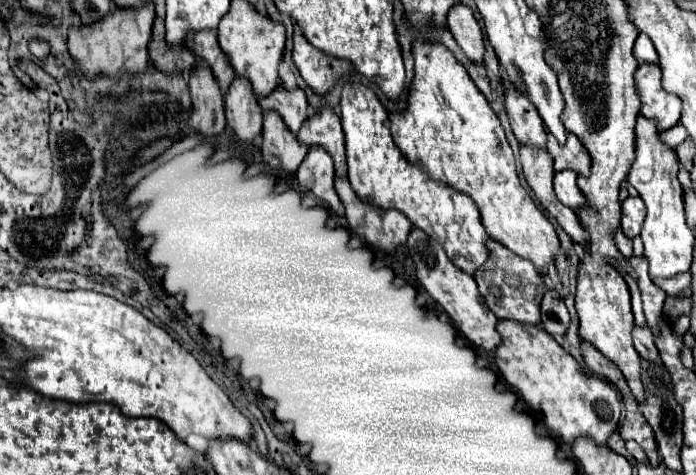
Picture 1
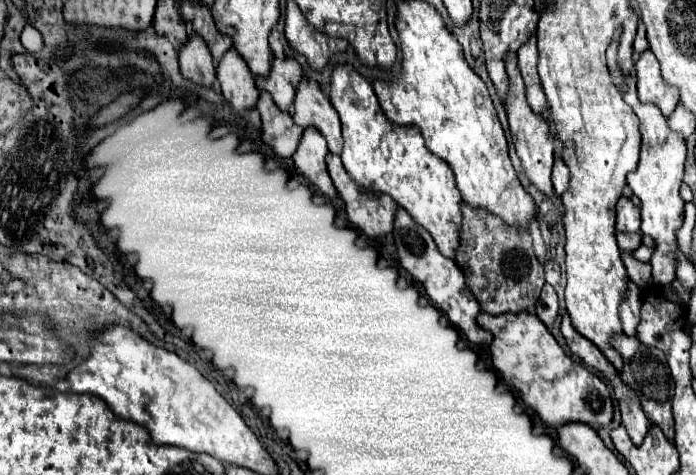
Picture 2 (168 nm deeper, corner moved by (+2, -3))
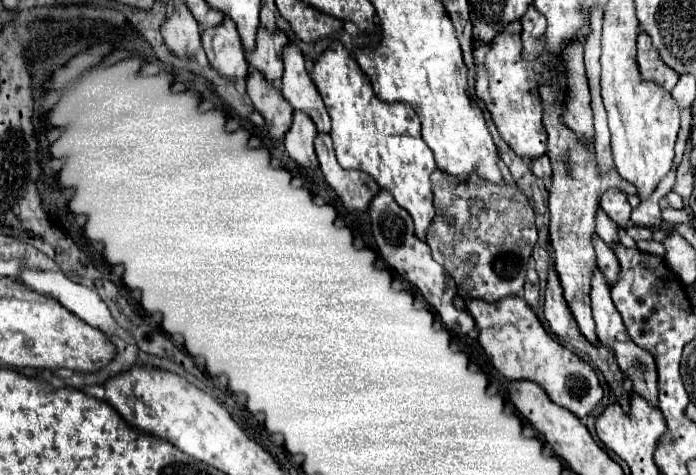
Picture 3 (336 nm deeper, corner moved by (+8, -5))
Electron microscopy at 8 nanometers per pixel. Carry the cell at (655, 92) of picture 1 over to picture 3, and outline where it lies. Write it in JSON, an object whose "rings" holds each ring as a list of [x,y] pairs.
{"rings":[[[639,32],[639,38],[637,38],[637,62],[639,62],[643,80],[653,80],[661,84],[667,92],[671,92],[679,80],[679,74],[673,72],[673,68],[659,64],[659,52],[655,52],[651,38],[645,32]]]}

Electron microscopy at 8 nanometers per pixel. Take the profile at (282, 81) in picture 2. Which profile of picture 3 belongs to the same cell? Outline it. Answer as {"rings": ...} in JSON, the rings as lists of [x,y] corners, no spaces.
{"rings":[[[259,28],[255,50],[247,52],[247,62],[251,68],[265,74],[271,84],[277,84],[283,74],[283,60],[281,50],[289,42],[285,32],[281,30],[267,30]]]}

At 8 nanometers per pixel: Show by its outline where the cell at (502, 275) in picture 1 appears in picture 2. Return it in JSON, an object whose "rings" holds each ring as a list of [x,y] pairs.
{"rings":[[[465,204],[461,248],[457,250],[455,262],[463,270],[467,286],[477,298],[483,312],[493,316],[507,312],[535,312],[537,298],[545,284],[545,276],[543,264],[539,264],[533,254],[529,234],[519,236],[515,226],[505,226],[499,218],[493,218],[485,210],[473,210]]]}

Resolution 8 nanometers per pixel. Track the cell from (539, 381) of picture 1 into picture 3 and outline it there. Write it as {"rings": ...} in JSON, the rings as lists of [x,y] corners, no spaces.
{"rings":[[[511,296],[511,300],[501,300],[499,304],[483,304],[483,300],[467,300],[465,304],[479,328],[479,344],[507,380],[531,380],[539,384],[555,404],[571,410],[581,420],[599,404],[603,390],[595,370],[551,338],[521,296]]]}

